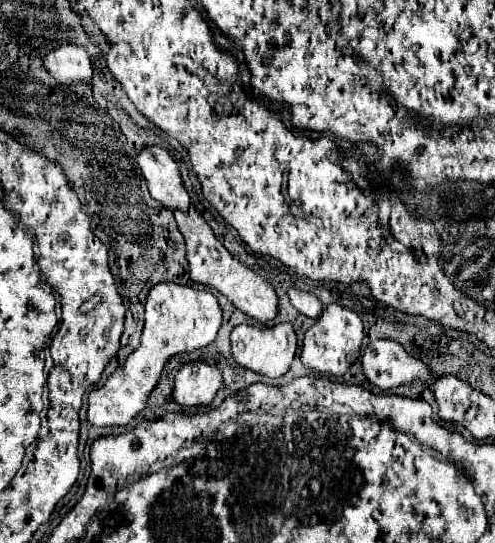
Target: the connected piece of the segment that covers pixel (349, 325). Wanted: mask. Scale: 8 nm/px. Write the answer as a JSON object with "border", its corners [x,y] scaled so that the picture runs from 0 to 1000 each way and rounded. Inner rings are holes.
{"border":[[[671,556],[655,567],[655,575],[638,589],[638,597],[618,608],[606,663],[618,678],[626,678],[634,685],[691,692],[723,663],[731,622],[735,622],[735,600],[731,600],[727,582],[715,571]]]}

